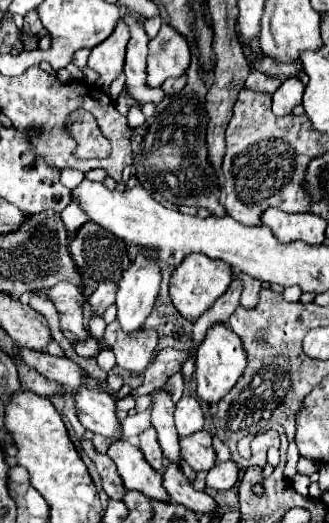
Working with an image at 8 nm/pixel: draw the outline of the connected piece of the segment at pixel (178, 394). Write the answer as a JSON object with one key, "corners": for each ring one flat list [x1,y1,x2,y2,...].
{"corners":[[181,371,171,376,168,381,169,387,171,387,171,396,174,404,178,402,178,400,182,397,185,382,183,381,183,377,181,375]]}

